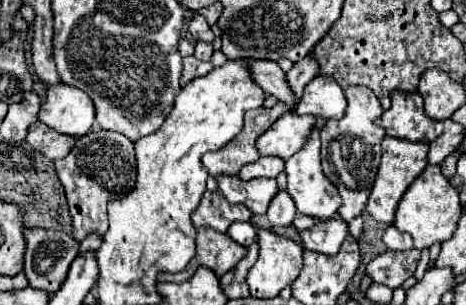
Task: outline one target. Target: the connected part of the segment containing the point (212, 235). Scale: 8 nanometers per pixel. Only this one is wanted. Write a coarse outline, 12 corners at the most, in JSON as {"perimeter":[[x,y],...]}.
{"perimeter":[[213,228],[197,230],[197,254],[161,282],[185,282],[199,266],[229,272],[247,248]]}

